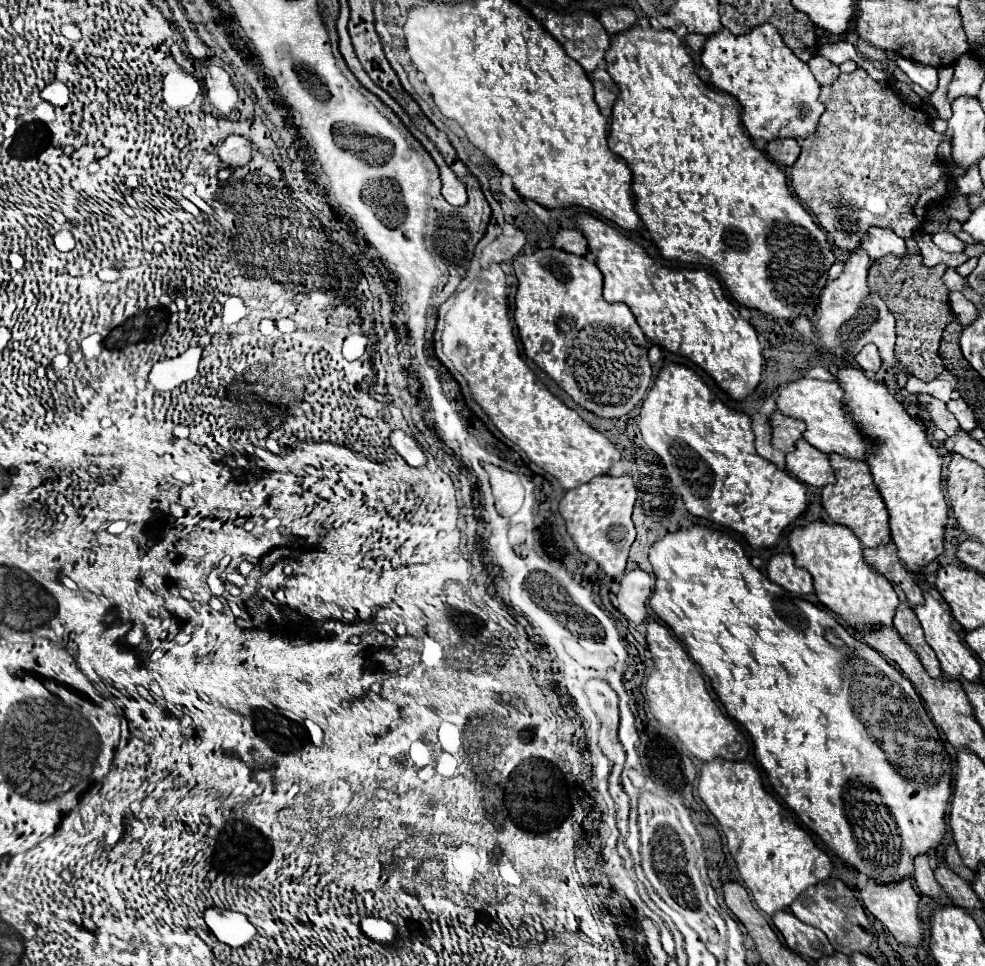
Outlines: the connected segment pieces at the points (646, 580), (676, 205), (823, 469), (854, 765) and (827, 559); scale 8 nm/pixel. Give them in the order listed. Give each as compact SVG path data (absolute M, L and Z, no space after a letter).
M636 568L622 576L618 598L618 610L634 624L644 624L646 620L646 600L650 598L654 580L644 570Z
M640 24L630 26L624 32L618 32L610 36L610 48L606 50L606 70L616 82L620 96L616 98L612 106L612 124L610 124L610 136L608 136L608 146L614 154L622 156L632 172L632 194L634 194L634 208L644 222L646 230L650 232L652 240L656 242L660 254L668 260L680 260L686 264L698 264L704 268L710 268L718 274L726 290L736 298L736 302L756 308L764 314L774 316L776 320L786 320L792 322L800 314L814 314L814 308L818 304L818 298L822 294L822 288L826 286L826 276L828 268L834 264L834 254L826 242L826 234L816 226L812 216L792 198L788 184L786 184L786 174L772 162L768 160L756 146L752 144L744 124L742 124L742 106L732 94L720 92L708 84L704 84L698 74L696 74L696 64L688 56L684 42L674 36L672 30L654 30L642 28Z
M800 438L796 442L796 448L790 454L786 454L786 468L800 482L818 488L826 484L834 484L836 480L828 456L816 450L812 444L808 444L804 438Z
M694 524L690 528L668 532L662 540L658 540L650 548L650 564L656 574L656 588L650 598L650 608L658 618L662 618L668 624L668 628L676 634L676 638L686 646L692 660L700 664L700 668L710 676L712 686L718 698L722 700L728 716L738 720L746 728L746 732L754 742L754 758L766 770L770 784L782 796L782 800L798 814L798 818L808 828L812 828L828 844L828 848L836 852L836 856L840 856L848 866L864 872L868 878L874 878L878 882L894 882L900 880L902 876L912 876L914 856L930 852L942 842L944 816L950 798L950 774L952 774L952 764L946 746L940 740L940 734L934 728L912 682L896 666L892 666L880 652L872 650L868 644L854 638L844 626L836 622L836 618L830 612L774 584L768 576L764 576L758 568L752 566L750 558L744 552L744 546L722 530Z
M810 520L806 526L792 530L788 544L794 552L798 566L806 568L814 578L814 590L818 600L840 614L850 626L892 626L894 608L898 596L876 568L872 568L862 556L862 544L858 536L844 524Z

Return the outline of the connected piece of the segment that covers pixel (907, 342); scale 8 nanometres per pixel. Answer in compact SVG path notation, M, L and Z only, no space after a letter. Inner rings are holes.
M914 238L906 240L908 256L902 260L894 260L894 256L886 256L886 260L878 260L872 264L868 274L870 290L876 292L890 312L896 318L896 334L898 334L898 360L906 364L906 370L920 380L934 380L942 370L942 360L938 356L940 334L950 320L950 304L948 304L948 288L942 280L946 270L944 264L934 268L926 268L922 264L922 256Z

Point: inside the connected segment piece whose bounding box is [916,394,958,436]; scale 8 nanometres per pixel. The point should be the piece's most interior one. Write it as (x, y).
(937, 409)

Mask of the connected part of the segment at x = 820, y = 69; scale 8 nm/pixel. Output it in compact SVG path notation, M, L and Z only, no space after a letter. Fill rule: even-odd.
M814 56L814 58L808 62L808 66L810 66L814 78L816 78L822 86L832 86L832 84L836 82L838 74L840 74L838 66L832 64L830 60L822 58L822 56Z

